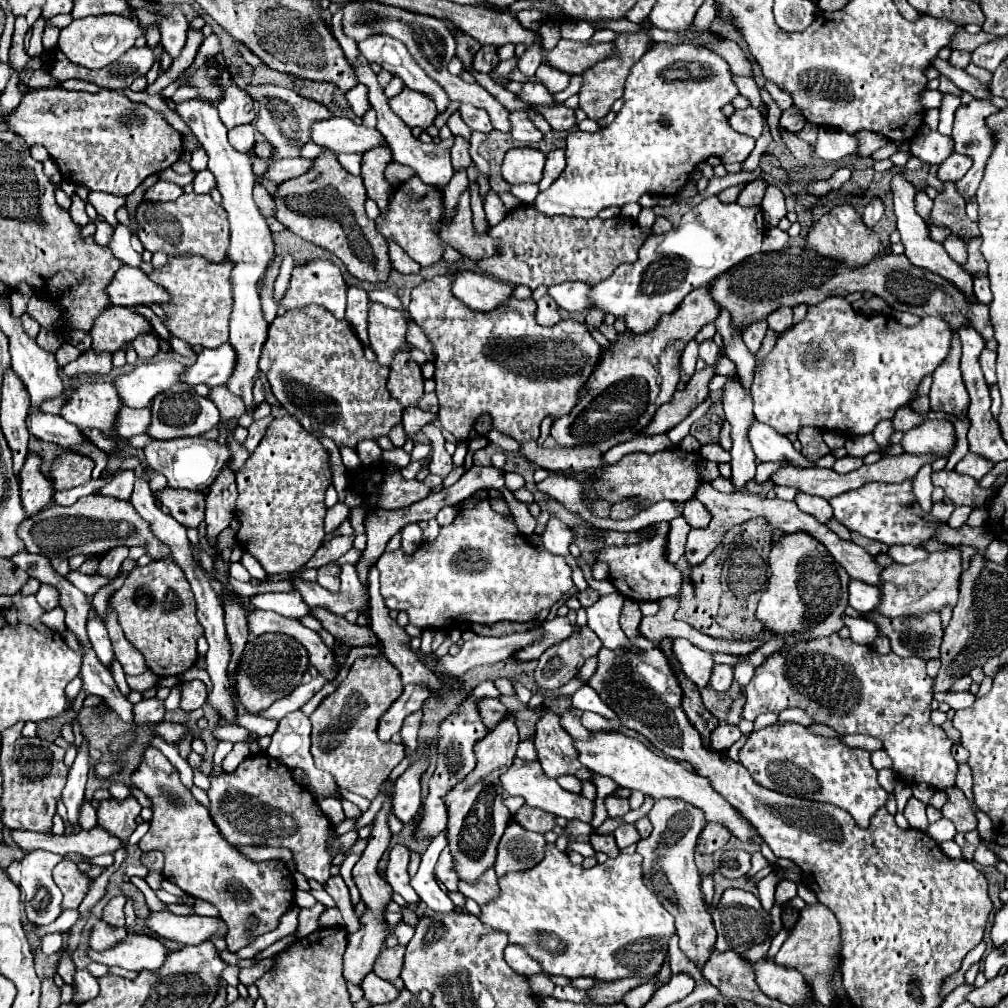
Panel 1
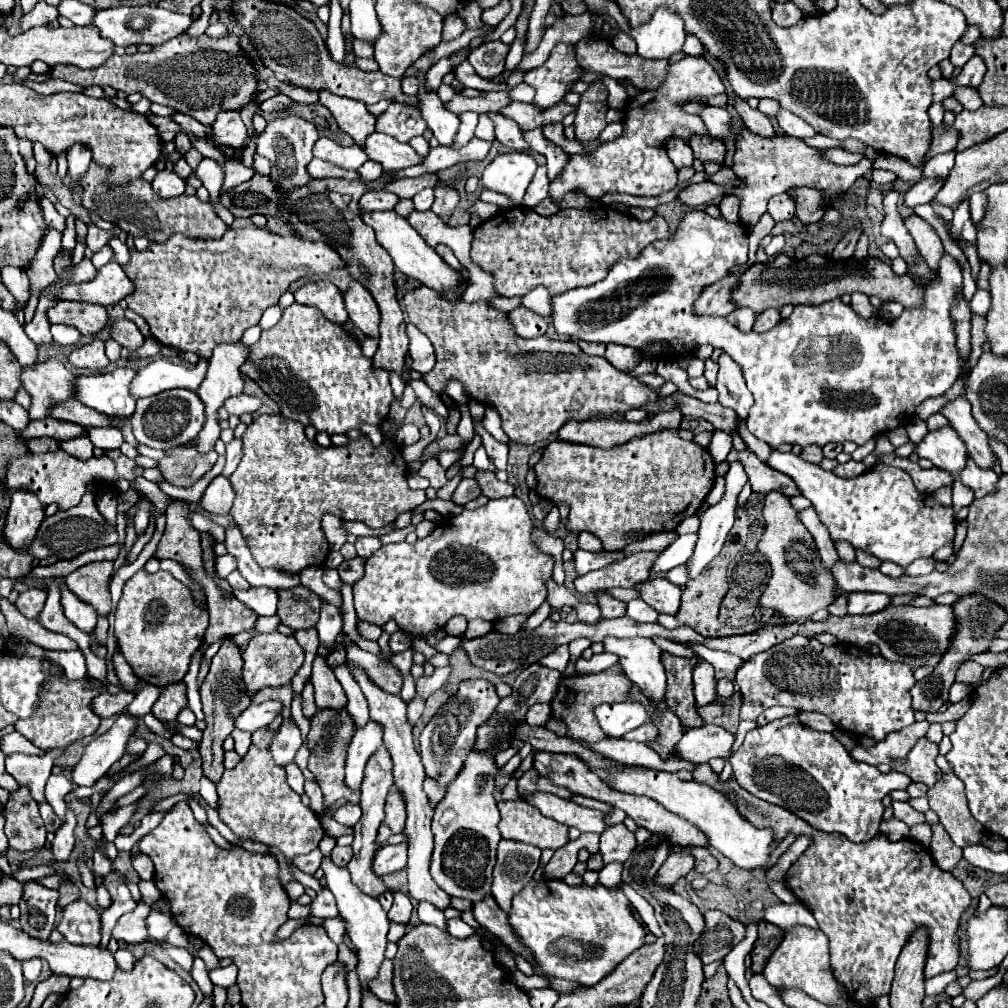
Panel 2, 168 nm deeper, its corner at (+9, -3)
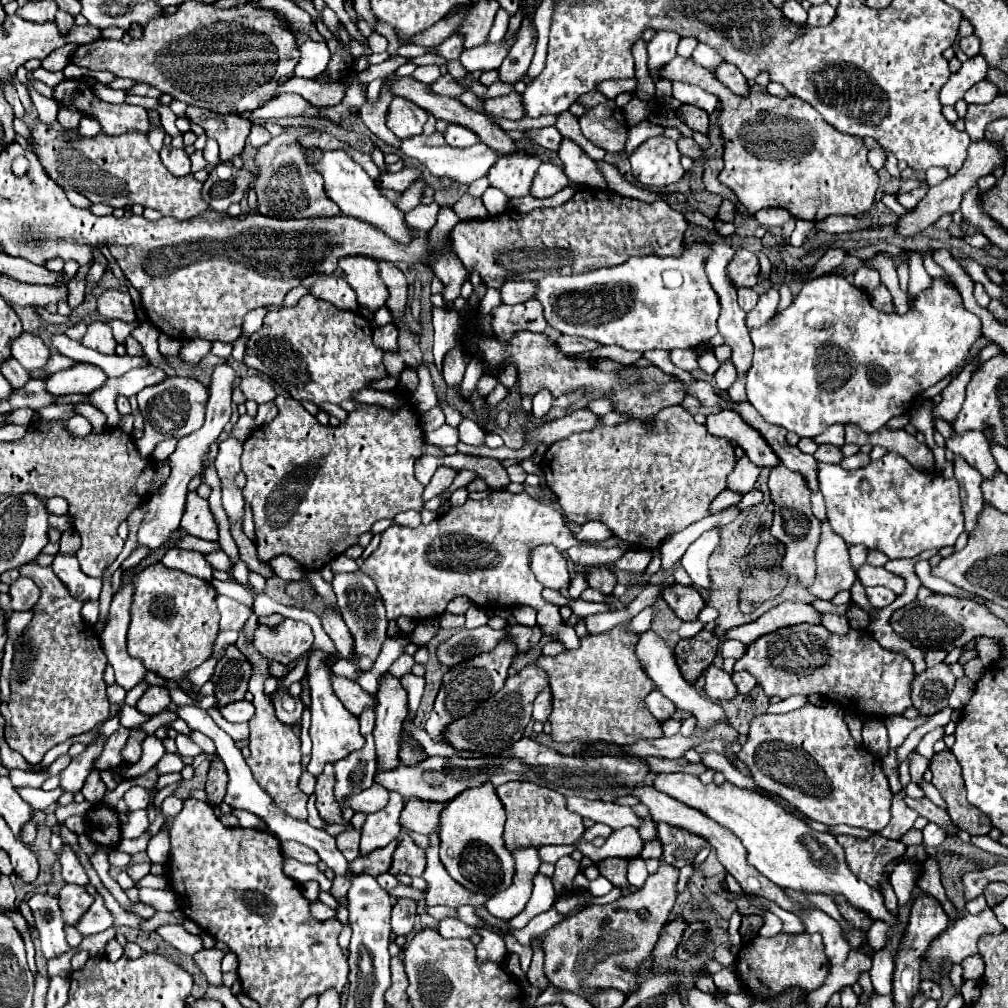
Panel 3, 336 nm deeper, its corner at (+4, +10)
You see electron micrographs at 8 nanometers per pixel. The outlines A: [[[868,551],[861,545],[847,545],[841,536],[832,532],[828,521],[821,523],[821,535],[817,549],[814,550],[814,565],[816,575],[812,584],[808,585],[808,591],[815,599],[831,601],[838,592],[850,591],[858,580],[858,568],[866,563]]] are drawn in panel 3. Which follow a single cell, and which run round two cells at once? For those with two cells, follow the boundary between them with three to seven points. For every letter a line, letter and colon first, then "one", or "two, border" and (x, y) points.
A: two, border (848, 545), (849, 561), (857, 571)

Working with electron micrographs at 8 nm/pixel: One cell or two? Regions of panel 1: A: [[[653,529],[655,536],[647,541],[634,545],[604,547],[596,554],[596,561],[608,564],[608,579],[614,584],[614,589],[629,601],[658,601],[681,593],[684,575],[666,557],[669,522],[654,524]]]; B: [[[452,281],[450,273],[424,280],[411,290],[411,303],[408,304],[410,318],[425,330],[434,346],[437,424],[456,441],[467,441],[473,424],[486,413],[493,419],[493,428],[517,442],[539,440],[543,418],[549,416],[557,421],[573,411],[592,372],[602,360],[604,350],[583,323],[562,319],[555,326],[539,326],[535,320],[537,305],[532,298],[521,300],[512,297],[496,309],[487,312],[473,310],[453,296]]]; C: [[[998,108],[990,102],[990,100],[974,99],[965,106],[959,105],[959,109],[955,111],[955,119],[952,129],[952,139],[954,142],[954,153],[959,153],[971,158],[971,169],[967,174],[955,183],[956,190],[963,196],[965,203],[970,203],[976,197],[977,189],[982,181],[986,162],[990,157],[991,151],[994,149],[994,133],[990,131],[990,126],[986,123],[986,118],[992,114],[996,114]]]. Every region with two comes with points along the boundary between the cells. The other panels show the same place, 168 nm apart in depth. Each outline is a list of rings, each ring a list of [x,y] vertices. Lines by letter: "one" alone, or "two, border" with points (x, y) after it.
A: one
B: one
C: one

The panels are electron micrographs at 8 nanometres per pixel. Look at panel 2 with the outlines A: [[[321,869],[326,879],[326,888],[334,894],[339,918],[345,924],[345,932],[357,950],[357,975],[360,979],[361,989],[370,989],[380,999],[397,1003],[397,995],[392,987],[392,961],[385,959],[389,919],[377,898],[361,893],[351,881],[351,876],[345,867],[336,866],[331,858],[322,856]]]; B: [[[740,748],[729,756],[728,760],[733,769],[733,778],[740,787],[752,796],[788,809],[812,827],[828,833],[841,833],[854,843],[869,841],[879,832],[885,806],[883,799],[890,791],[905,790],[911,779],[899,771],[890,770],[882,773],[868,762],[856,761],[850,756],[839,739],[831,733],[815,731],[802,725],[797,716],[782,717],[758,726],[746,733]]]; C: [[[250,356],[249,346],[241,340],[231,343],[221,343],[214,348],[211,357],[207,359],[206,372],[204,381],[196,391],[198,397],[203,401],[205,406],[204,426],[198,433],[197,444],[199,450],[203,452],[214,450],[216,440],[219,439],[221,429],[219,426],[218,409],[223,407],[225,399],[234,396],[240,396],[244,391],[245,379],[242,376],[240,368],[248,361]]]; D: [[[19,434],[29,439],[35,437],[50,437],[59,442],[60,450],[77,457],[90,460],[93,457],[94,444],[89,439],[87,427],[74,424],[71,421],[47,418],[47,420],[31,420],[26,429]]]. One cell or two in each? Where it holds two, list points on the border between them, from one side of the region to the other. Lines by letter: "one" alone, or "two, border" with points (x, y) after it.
A: two, border (384, 957), (375, 976), (367, 984), (367, 988)
B: one
C: one
D: two, border (88, 437), (79, 436), (59, 442)

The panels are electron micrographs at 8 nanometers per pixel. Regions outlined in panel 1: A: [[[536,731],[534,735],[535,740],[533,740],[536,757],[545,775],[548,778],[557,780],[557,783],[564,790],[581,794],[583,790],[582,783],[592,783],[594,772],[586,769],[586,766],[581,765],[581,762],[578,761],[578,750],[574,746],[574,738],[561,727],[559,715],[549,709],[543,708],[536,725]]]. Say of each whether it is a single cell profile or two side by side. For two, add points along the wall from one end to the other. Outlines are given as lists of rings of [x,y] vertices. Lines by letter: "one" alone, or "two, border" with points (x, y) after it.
A: two, border (555, 779), (559, 775), (569, 773), (574, 775), (581, 783)

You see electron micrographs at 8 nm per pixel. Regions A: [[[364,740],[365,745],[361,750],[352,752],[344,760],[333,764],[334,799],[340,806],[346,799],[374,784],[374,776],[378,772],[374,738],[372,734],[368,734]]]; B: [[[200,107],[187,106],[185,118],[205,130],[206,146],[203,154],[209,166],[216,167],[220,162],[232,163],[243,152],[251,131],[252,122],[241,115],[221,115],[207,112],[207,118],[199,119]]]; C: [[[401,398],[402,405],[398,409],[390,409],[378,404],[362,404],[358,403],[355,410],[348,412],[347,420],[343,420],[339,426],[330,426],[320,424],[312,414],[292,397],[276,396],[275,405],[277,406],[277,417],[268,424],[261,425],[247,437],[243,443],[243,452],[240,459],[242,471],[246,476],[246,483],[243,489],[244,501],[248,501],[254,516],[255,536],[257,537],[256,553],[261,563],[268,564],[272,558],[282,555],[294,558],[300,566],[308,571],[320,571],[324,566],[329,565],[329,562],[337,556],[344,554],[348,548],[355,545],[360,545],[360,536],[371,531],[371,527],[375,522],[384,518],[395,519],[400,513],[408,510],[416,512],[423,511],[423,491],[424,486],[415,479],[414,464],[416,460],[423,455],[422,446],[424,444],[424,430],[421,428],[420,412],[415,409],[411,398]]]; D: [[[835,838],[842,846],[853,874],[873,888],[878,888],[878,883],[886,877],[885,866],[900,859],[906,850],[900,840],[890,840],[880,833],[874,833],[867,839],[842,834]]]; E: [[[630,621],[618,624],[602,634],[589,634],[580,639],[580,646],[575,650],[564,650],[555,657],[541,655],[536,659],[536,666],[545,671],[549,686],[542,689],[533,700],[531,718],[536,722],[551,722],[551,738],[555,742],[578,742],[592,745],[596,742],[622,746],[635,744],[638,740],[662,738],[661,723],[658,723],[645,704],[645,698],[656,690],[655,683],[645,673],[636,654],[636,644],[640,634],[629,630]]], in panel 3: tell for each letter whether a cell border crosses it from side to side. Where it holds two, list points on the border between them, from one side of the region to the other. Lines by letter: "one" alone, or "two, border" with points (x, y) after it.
A: one
B: two, border (207, 137), (211, 137), (217, 143), (220, 161)
C: one
D: one
E: two, border (548, 686), (552, 697), (552, 710), (547, 717), (548, 720)

